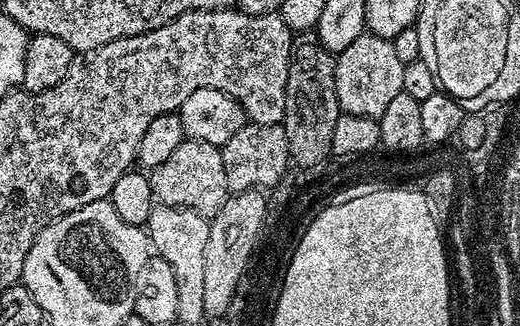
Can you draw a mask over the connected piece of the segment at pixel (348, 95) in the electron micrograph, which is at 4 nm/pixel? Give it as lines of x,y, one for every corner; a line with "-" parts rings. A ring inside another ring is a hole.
371,33
360,35
358,41
353,41
347,49
342,49
336,55
334,85
341,112
345,115
379,119
382,113
386,113
390,101
394,101
394,97
398,97
398,93
402,91
404,65
394,54
391,39
383,39

